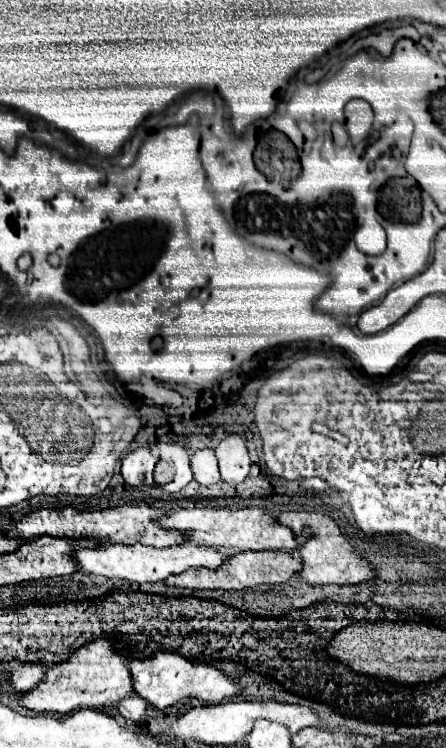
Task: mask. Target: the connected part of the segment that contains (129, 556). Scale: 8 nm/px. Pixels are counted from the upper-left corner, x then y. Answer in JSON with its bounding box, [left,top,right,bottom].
[75,544,233,582]

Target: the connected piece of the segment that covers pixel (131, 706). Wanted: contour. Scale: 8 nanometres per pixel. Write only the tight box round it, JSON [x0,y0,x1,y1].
[115,696,147,722]

